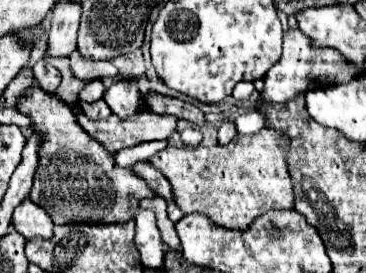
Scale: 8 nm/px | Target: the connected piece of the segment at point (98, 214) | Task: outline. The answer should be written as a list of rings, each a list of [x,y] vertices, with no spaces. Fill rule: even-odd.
[[[31,87],[27,91],[27,97],[19,101],[17,109],[27,113],[31,117],[31,125],[39,133],[43,133],[43,147],[39,151],[39,167],[35,171],[35,181],[33,181],[29,199],[35,205],[43,207],[55,225],[63,225],[63,223],[125,223],[135,217],[139,199],[155,195],[141,177],[137,177],[131,169],[119,167],[113,161],[113,157],[107,153],[107,149],[103,145],[95,143],[95,139],[91,139],[91,135],[87,135],[87,131],[83,131],[83,127],[79,127],[71,107],[67,107],[55,95],[47,95],[39,87]]]

